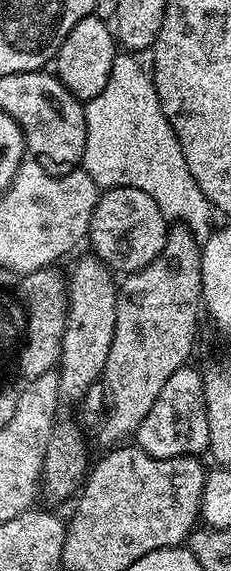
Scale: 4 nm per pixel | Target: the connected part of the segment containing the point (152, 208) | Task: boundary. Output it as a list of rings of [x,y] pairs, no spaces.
[[[108,187],[99,194],[98,204],[92,213],[88,243],[94,246],[93,254],[107,267],[118,273],[129,273],[147,267],[160,253],[160,249],[164,249],[167,230],[168,220],[162,216],[156,201],[152,201],[148,193],[131,187]]]

